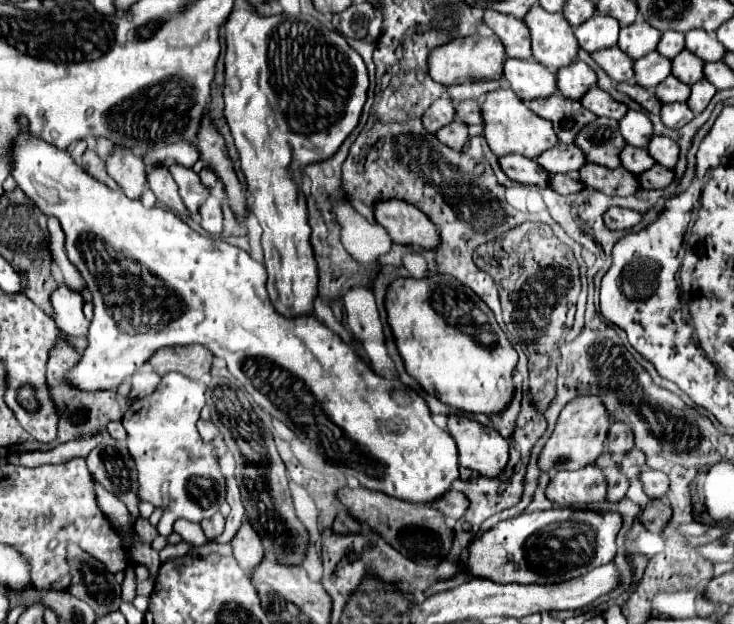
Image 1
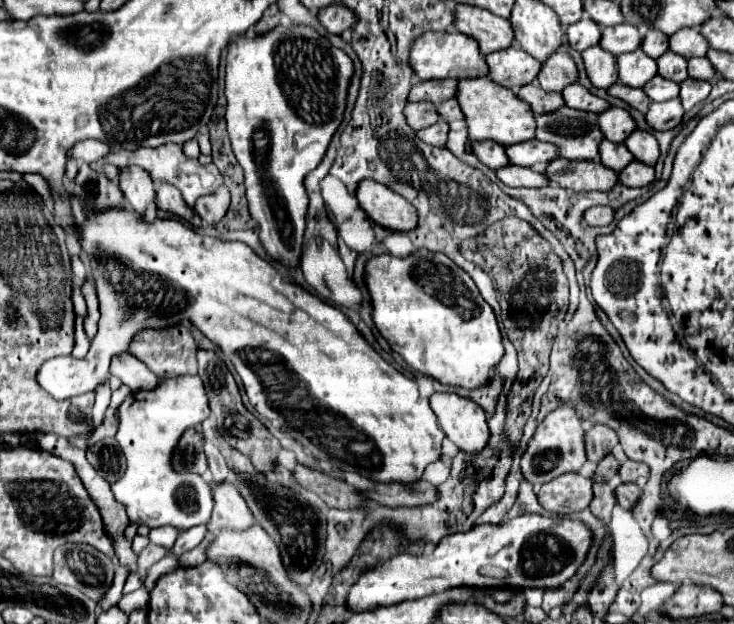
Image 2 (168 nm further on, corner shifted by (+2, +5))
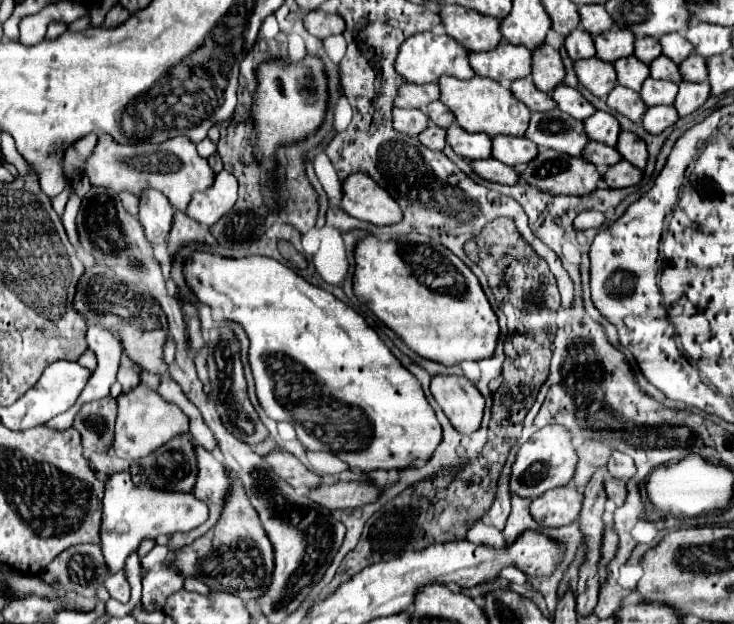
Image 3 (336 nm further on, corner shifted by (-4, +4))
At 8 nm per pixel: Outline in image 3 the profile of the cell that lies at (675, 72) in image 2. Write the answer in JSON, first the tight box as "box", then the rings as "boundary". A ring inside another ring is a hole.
{"box":[650,56,680,82],"boundary":[[[658,56],[658,58],[654,58],[654,62],[650,62],[650,76],[654,80],[680,82],[678,66],[670,58],[666,58],[666,56]]]}

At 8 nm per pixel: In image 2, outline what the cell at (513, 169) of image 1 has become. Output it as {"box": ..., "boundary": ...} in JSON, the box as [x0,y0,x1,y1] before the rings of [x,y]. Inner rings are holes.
{"box":[472,141,510,169],"boundary":[[[474,141],[472,151],[490,169],[502,169],[504,165],[510,165],[508,155],[504,155],[504,145],[496,143],[496,141]]]}

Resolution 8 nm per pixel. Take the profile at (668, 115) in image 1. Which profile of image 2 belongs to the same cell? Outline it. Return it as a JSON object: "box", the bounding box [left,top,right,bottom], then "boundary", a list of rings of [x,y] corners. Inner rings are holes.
{"box":[646,99,684,131],"boundary":[[[670,99],[664,103],[652,103],[650,111],[646,113],[646,121],[656,131],[668,131],[682,123],[684,107],[678,99]]]}

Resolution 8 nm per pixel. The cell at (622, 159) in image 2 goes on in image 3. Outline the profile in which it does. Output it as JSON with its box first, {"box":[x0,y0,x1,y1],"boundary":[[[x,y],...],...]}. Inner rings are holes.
{"box":[580,142,622,170],"boundary":[[[588,142],[586,144],[586,150],[582,150],[580,158],[586,158],[588,162],[592,162],[596,168],[604,170],[604,166],[612,166],[616,162],[620,162],[622,158],[618,156],[616,148],[612,146],[606,146],[602,142]]]}

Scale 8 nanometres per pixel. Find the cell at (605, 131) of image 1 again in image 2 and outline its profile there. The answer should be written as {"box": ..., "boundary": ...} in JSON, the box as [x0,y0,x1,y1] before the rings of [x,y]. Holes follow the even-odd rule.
{"box":[536,107,604,161],"boundary":[[[560,107],[554,113],[546,113],[546,115],[538,115],[536,117],[536,139],[540,141],[548,141],[554,143],[558,147],[558,153],[564,153],[560,157],[566,159],[588,159],[588,161],[600,161],[600,141],[604,141],[604,133],[600,133],[596,115],[588,113],[588,111],[580,111],[580,109],[572,109],[572,107]]]}

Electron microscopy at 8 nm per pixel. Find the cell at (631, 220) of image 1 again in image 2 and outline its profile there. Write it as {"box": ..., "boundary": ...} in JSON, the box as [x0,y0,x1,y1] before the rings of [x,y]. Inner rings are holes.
{"box":[584,205,614,227],"boundary":[[[598,205],[598,207],[590,207],[584,213],[584,221],[592,227],[602,227],[602,225],[610,225],[614,221],[614,209],[608,205]]]}

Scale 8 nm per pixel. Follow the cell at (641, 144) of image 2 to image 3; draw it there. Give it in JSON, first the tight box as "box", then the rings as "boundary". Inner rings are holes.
{"box":[614,132,648,168],"boundary":[[[620,132],[618,136],[618,142],[614,146],[618,150],[618,154],[630,162],[632,166],[636,168],[644,168],[646,166],[646,158],[648,158],[648,152],[646,152],[646,144],[632,132]]]}

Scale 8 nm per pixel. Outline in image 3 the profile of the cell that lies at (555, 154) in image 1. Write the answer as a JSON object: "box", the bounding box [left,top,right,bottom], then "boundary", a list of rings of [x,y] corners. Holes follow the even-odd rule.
{"box":[492,134,538,168],"boundary":[[[498,134],[492,138],[492,142],[494,142],[492,158],[500,160],[512,168],[524,166],[538,154],[538,148],[528,138],[510,138],[510,136]]]}

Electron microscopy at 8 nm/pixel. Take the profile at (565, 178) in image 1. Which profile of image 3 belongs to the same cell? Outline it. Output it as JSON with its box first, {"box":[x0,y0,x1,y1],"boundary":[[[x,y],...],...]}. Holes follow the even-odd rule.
{"box":[472,158,518,184],"boundary":[[[494,158],[472,162],[472,170],[488,182],[496,182],[496,184],[516,184],[518,182],[518,172]]]}

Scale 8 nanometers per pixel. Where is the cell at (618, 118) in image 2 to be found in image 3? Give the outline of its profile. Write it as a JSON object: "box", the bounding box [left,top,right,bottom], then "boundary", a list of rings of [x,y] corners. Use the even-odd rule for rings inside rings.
{"box":[582,112,620,146],"boundary":[[[596,112],[590,118],[586,118],[582,124],[584,124],[586,136],[590,140],[596,140],[596,142],[602,142],[602,144],[608,144],[608,146],[616,144],[618,134],[620,134],[620,124],[612,114]]]}

